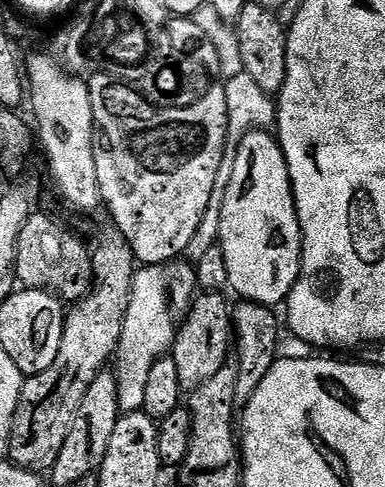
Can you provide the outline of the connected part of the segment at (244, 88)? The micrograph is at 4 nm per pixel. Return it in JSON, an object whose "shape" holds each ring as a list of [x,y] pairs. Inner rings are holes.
{"shape":[[[241,74],[223,82],[225,88],[225,104],[227,105],[227,146],[223,150],[221,168],[217,172],[217,180],[213,184],[213,196],[209,196],[209,208],[205,216],[201,216],[201,225],[193,232],[193,240],[189,244],[186,257],[194,260],[205,256],[209,248],[216,246],[221,232],[221,204],[225,204],[225,188],[229,188],[229,179],[233,176],[233,160],[237,160],[237,148],[249,131],[260,128],[271,128],[277,122],[277,102],[272,95],[265,93],[253,80],[253,76]]]}

